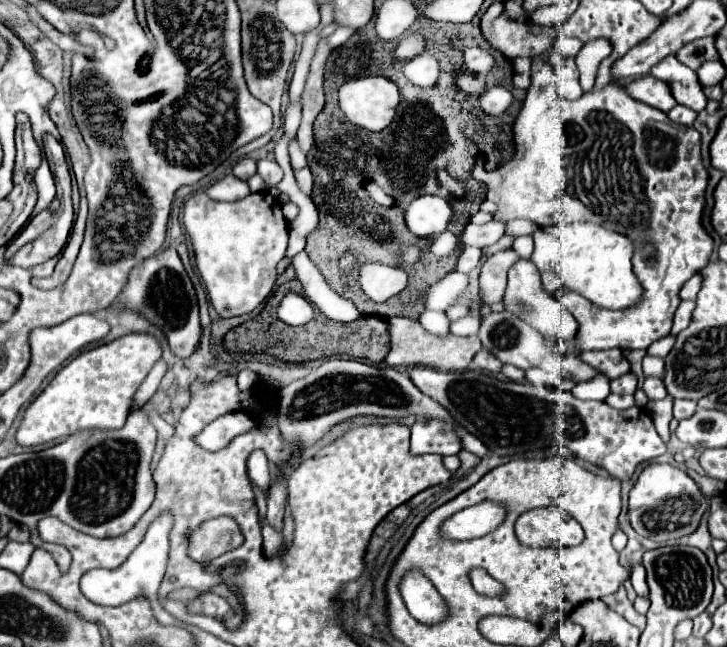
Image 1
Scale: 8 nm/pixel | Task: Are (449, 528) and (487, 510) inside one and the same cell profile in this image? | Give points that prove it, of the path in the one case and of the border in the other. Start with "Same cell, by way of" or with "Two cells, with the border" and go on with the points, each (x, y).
Same cell, by way of (454, 529)

